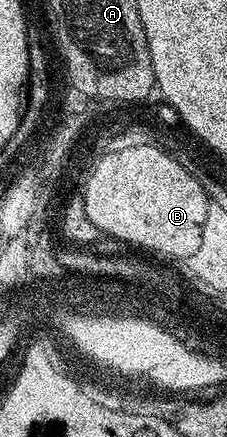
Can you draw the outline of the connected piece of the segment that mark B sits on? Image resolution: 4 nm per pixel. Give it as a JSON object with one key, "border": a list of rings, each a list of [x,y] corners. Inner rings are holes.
{"border":[[[157,143],[150,145],[143,145],[137,147],[128,147],[119,151],[113,151],[111,154],[103,154],[100,159],[95,163],[92,170],[86,179],[85,185],[85,205],[87,217],[91,219],[95,227],[101,229],[106,237],[116,237],[118,242],[126,240],[128,242],[140,242],[143,245],[150,245],[154,249],[159,249],[163,255],[172,253],[174,255],[193,253],[197,249],[198,237],[200,237],[201,220],[205,214],[205,200],[202,192],[205,187],[197,182],[197,178],[188,173],[183,166],[180,165],[178,158],[172,153],[164,153],[163,150],[157,146]]]}

